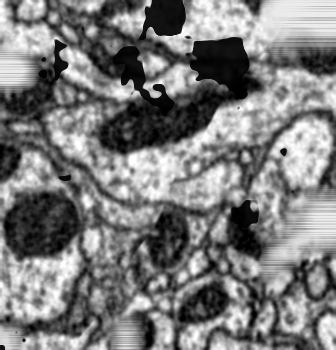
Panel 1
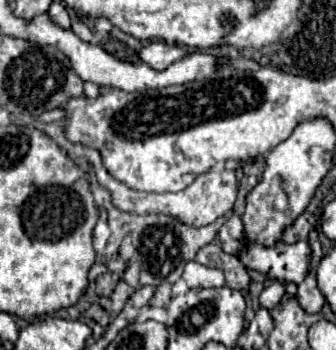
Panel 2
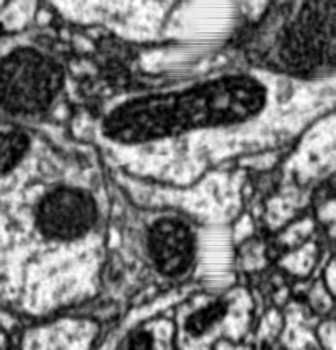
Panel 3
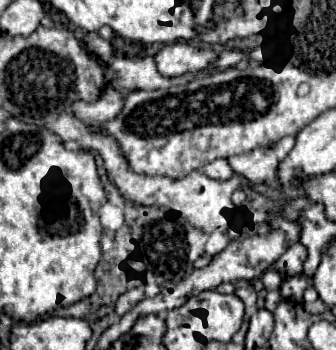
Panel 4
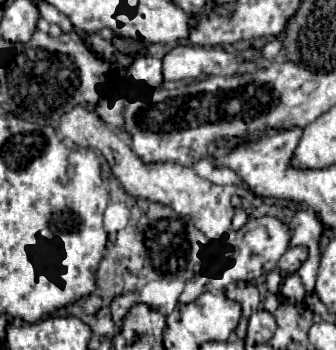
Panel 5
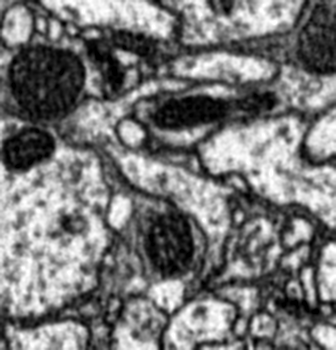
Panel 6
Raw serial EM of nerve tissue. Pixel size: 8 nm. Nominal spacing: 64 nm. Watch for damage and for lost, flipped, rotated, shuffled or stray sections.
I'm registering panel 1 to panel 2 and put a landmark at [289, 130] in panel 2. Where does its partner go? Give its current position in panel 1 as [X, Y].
[296, 119]

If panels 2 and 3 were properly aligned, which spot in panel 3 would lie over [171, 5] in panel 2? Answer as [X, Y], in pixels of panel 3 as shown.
[162, 7]

